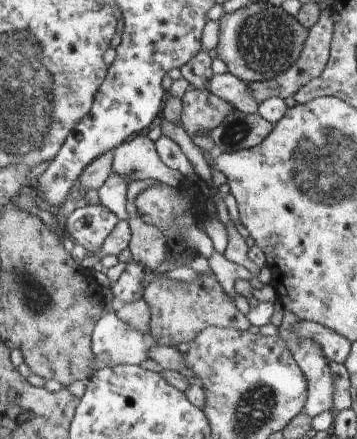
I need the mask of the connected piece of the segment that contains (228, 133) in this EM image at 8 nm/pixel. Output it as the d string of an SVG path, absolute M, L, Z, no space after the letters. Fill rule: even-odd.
M235 109L211 132L211 137L215 140L217 151L235 153L261 145L274 127L259 112L248 114Z

